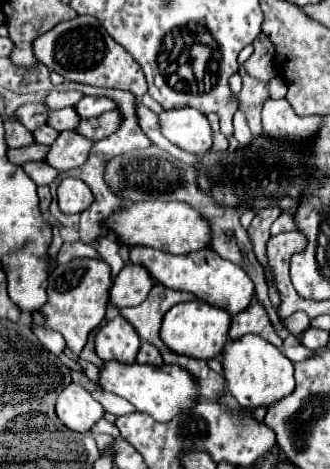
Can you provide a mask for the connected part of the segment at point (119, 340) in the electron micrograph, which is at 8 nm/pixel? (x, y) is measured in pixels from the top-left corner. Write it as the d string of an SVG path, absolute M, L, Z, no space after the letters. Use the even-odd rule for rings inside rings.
M122 315L108 321L96 335L96 355L102 361L134 363L138 349L140 337Z

